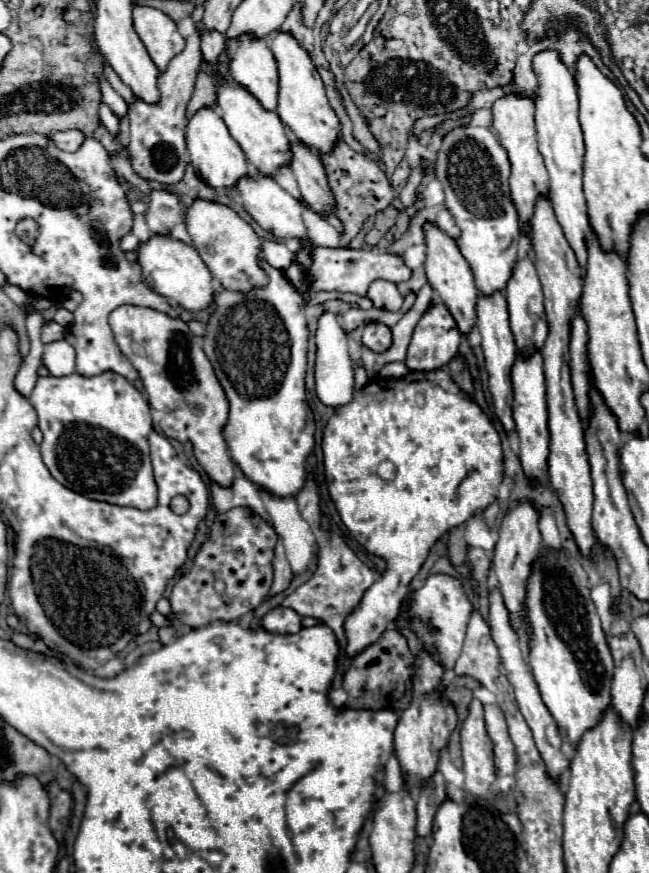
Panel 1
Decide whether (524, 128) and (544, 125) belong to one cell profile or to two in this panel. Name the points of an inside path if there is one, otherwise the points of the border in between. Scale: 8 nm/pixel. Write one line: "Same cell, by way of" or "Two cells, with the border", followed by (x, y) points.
Two cells, with the border (534, 103), (535, 134), (538, 149), (539, 152), (541, 152), (541, 156), (543, 156), (544, 158), (545, 168), (547, 169), (549, 177), (548, 195)

